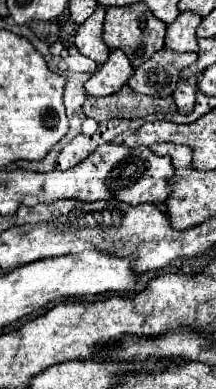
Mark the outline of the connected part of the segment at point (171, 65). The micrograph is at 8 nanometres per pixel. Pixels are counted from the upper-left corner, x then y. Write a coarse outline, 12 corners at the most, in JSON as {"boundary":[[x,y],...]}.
{"boundary":[[162,48],[136,68],[128,86],[138,94],[166,98],[182,68],[196,62]]}

